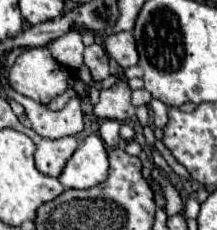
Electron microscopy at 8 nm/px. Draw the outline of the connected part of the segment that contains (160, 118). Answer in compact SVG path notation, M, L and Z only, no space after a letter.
M152 100L150 108L152 108L152 120L154 120L154 126L156 126L156 128L164 128L166 122L168 122L168 106L162 104L160 100Z

